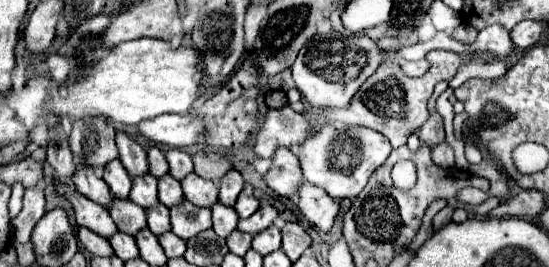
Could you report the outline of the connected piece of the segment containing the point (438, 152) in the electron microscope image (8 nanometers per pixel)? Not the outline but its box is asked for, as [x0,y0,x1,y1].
[432,143,454,167]

